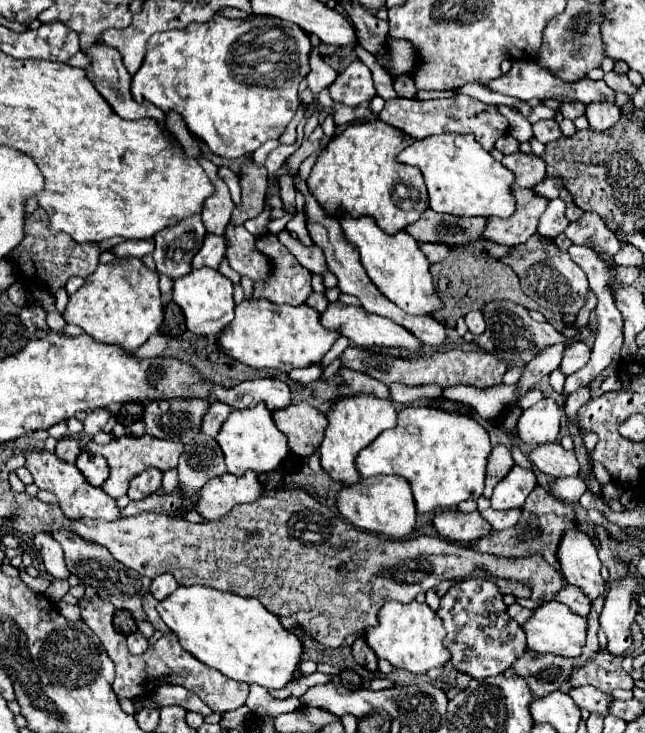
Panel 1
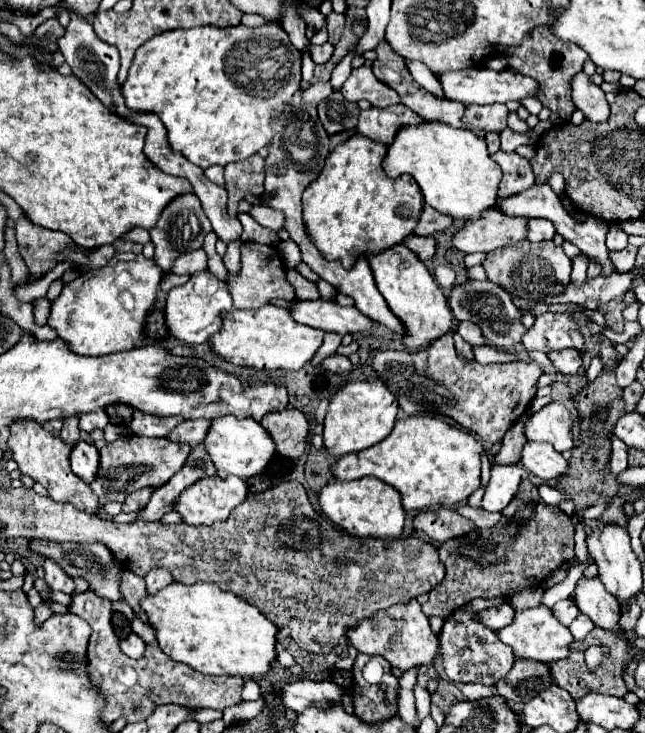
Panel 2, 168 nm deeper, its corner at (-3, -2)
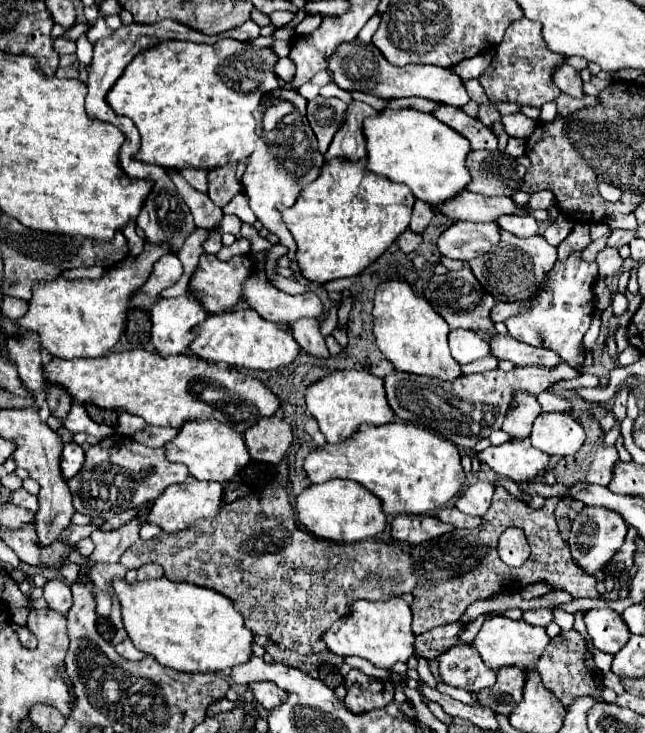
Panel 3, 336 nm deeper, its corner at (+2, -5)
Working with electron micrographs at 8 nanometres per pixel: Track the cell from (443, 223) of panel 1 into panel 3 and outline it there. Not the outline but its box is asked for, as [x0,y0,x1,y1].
[409,200,433,234]

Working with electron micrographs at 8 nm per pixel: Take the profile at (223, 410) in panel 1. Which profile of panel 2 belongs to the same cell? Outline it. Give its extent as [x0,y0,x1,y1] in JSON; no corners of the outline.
[170,419,212,447]

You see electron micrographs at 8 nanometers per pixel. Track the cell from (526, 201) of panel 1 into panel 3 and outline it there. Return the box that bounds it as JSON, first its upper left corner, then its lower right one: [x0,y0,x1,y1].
[437,222,499,262]

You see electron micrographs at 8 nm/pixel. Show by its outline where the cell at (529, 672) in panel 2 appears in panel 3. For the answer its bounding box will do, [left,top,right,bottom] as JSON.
[477,666,523,716]

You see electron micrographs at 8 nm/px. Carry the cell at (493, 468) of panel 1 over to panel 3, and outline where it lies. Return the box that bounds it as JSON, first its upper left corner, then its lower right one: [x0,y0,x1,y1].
[503,390,541,438]

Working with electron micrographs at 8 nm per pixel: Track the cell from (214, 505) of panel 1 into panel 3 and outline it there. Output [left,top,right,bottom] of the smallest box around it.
[147,476,223,532]

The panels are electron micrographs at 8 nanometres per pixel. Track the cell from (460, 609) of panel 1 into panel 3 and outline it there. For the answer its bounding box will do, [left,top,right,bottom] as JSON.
[439,646,497,692]

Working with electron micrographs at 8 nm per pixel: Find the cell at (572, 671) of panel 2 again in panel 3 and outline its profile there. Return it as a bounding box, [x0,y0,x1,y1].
[535,630,603,706]

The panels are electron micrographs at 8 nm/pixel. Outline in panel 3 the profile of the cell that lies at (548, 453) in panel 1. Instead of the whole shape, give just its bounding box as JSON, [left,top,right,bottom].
[479,438,549,482]

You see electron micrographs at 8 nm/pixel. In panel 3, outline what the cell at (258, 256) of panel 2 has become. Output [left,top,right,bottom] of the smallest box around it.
[189,254,253,314]

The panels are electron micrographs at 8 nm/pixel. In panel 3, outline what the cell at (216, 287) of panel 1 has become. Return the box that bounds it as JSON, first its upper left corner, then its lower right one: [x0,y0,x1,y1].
[151,294,207,356]

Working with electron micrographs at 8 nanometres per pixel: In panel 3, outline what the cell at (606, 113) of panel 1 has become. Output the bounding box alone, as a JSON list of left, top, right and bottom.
[553,64,583,98]

